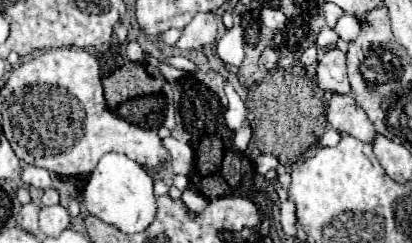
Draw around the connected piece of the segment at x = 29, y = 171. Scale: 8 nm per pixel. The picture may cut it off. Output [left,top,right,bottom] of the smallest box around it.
[22,165,52,189]

